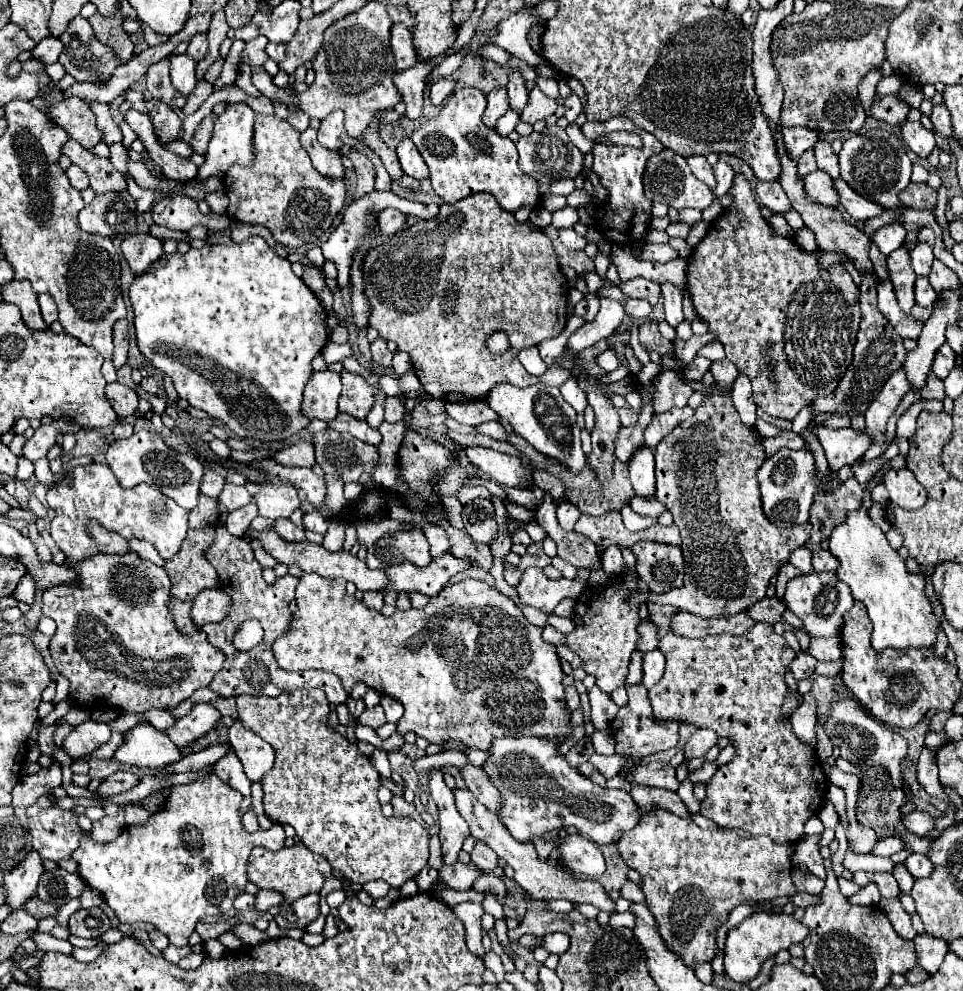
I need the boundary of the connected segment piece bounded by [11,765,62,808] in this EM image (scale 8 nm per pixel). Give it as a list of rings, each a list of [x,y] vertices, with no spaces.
[[[58,765],[40,769],[36,774],[18,781],[18,785],[12,790],[11,806],[27,808],[32,803],[36,803],[38,797],[50,795],[52,789],[60,785],[62,785],[62,771]]]

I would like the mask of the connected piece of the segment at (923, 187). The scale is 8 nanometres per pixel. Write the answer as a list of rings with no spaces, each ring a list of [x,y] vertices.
[[[910,183],[910,185],[900,193],[900,201],[902,201],[906,207],[920,209],[920,211],[930,211],[930,209],[936,207],[938,193],[936,193],[936,189],[932,189],[928,183]]]

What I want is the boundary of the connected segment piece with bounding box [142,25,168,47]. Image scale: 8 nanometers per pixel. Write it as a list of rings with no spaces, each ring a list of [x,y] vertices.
[[[142,25],[142,31],[144,31],[144,39],[146,39],[146,43],[148,43],[150,47],[154,47],[154,45],[162,45],[164,41],[168,41],[166,35],[154,33],[154,31],[152,31],[150,27],[146,27],[146,25]]]

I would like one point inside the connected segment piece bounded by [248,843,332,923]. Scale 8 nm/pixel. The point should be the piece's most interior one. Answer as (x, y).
(295, 871)

